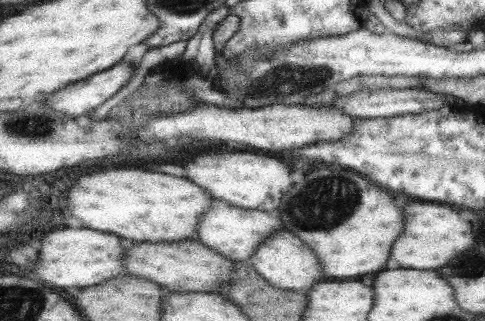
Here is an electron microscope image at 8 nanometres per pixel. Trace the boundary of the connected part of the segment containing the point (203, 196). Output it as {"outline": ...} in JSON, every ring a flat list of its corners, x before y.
{"outline":[[114,168,98,174,80,175,69,191,69,209,88,228,118,234,141,242,180,242,198,240,204,213,216,198,190,178,170,176,142,168]]}

